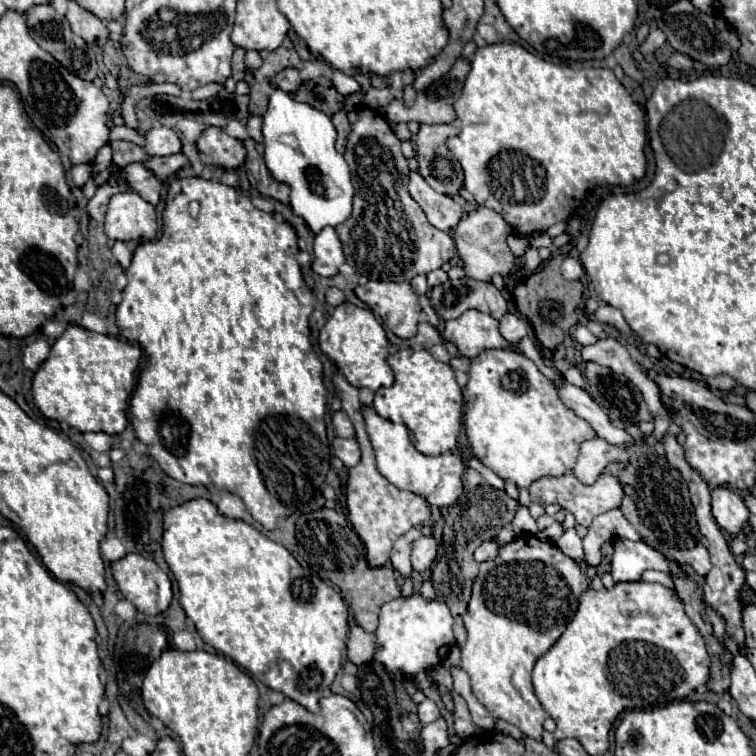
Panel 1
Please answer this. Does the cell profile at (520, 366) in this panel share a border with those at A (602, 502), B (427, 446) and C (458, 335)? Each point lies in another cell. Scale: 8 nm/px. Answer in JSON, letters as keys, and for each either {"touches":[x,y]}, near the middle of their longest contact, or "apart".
{"A":{"touches":[549,475]},"B":{"touches":[463,410]},"C":{"touches":[497,348]}}

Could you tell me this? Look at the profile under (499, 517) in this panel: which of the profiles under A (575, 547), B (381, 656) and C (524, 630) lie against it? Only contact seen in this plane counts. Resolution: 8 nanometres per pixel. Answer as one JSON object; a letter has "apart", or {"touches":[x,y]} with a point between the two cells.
{"A":"apart","B":{"touches":[452,619]},"C":{"touches":[467,605]}}

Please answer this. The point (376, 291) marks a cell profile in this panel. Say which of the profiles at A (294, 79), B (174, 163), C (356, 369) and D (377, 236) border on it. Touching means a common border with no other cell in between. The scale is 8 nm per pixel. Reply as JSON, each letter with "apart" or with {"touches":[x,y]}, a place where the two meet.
{"A":"apart","B":"apart","C":{"touches":[376,317]},"D":{"touches":[387,281]}}

